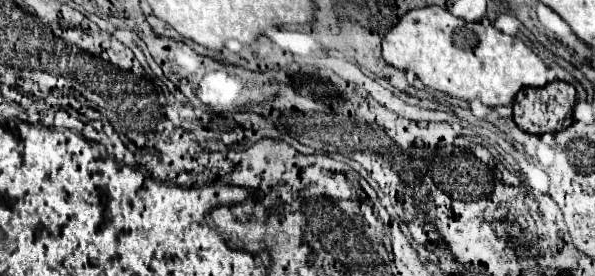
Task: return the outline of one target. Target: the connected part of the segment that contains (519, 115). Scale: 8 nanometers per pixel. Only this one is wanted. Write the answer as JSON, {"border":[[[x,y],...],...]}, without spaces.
{"border":[[[553,81],[545,87],[529,87],[521,89],[515,97],[513,105],[513,121],[527,133],[543,135],[543,133],[559,133],[573,123],[573,107],[577,101],[575,87],[565,81]]]}

